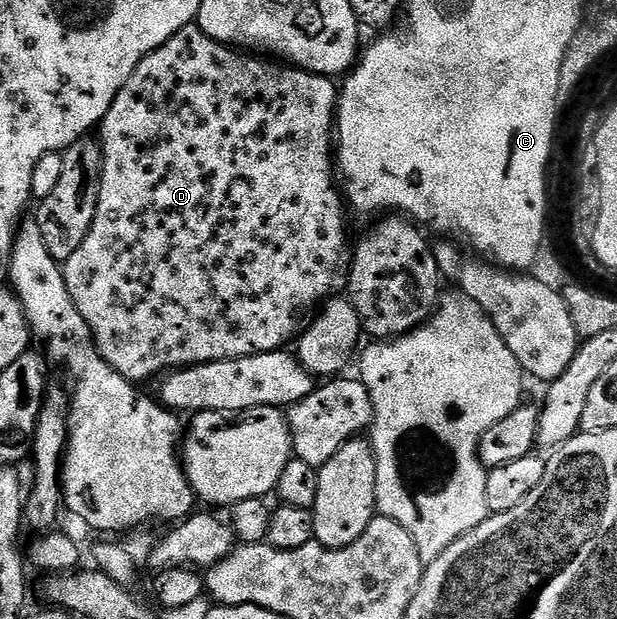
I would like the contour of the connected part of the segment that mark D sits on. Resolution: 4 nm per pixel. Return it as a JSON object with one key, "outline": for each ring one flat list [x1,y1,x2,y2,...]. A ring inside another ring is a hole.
{"outline":[[198,24,186,25,184,29,177,31,177,35,170,37,164,45,157,47,149,55,145,55,145,59,141,59,141,63,137,63,137,71,133,71,133,75,129,75,129,83,125,83,125,87,121,87,117,99,113,99,109,111,97,126,97,140,103,152,103,170,99,173,101,183,97,195,96,214,93,215,93,225,89,227,89,235,85,235,85,243,81,243,81,247,77,247,77,251,73,251,73,255,69,255,69,259,62,262,61,268,65,279,65,287,69,287,69,295,77,307,77,311,81,311,85,323,91,329,95,348,105,359,105,363,109,363,109,367,113,367,113,371,117,371,127,381,143,383,142,381,147,381,150,377,156,376,155,378,158,378,168,371,186,369,189,365,204,365,210,361,224,361,225,359,237,359,238,357,282,350,284,347,290,346,287,344,291,340,291,344,296,340,297,334,304,324,303,316,307,312,310,314,320,303,326,302,346,290,347,274,349,272,349,245,347,249,348,210,345,208,345,198,337,184,337,174,333,164,333,130,335,128,335,107,337,104,336,82,332,78,322,77,319,73,311,73,307,69,292,67,287,63,276,63,271,59,258,61,255,57,258,56,236,51,230,45,223,45,220,41,213,40,209,35,205,35,199,30]]}

